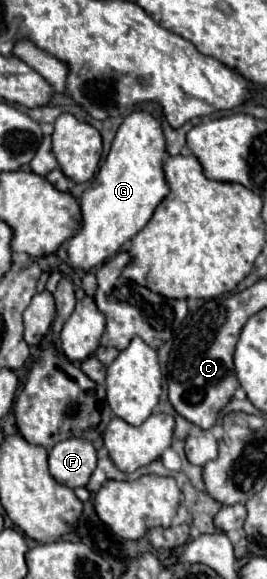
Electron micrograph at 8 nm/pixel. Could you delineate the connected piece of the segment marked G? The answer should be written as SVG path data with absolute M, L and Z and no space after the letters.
M145 110L129 114L115 134L107 160L97 172L97 180L91 182L79 200L83 228L69 240L67 246L69 264L73 268L89 270L101 266L151 220L159 202L169 194L169 186L163 174L165 156L167 142L161 120Z

